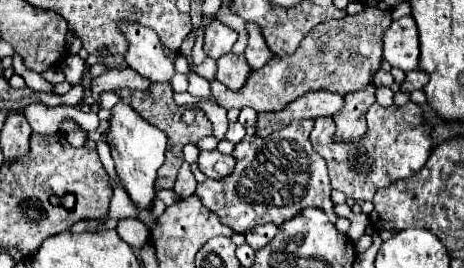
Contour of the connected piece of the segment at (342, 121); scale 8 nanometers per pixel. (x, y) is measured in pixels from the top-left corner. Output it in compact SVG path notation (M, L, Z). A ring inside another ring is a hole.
M368 84L368 88L360 92L350 92L344 96L344 108L336 112L336 136L334 140L346 140L346 138L360 138L366 132L366 112L376 102L374 98L374 86Z

